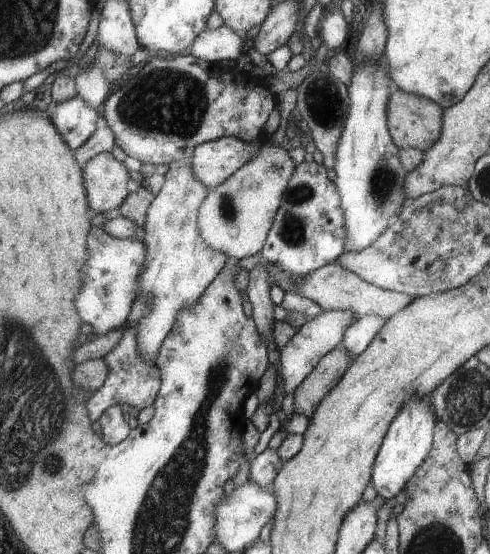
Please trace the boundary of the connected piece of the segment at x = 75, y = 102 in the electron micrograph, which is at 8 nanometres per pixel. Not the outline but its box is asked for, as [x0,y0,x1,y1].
[47,94,97,151]

